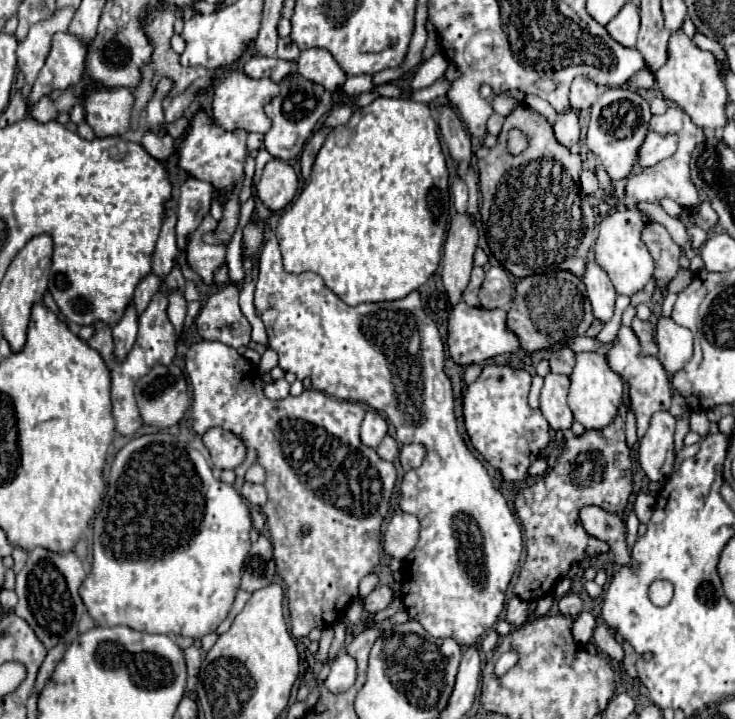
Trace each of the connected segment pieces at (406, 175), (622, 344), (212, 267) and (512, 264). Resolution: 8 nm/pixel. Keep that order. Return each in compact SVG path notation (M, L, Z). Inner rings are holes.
M378 97L374 103L370 103L364 109L356 109L346 125L340 125L332 129L314 161L310 183L304 187L300 197L292 203L290 209L286 209L278 221L276 237L280 243L284 269L288 273L304 273L312 271L318 273L324 283L346 303L346 305L360 305L360 303L374 303L374 301L394 301L402 299L420 285L424 285L430 275L438 269L440 257L442 257L442 243L446 239L448 223L450 223L450 199L448 199L448 169L446 158L440 147L438 139L438 125L430 113L430 107L426 103L418 103L412 99L392 99L392 97Z
M620 325L618 335L614 339L614 345L606 353L606 361L614 373L622 377L622 381L628 385L628 395L630 395L630 409L636 415L636 427L638 427L638 439L644 437L648 423L656 411L668 411L670 409L670 399L672 399L672 389L670 389L670 379L664 371L664 367L658 363L658 357L652 355L642 355L642 345L632 331L632 327Z
M206 215L206 225L200 225L188 243L188 265L194 269L206 285L214 281L214 271L224 263L224 247L202 243L202 235L212 231L218 221L212 215Z
M518 105L506 117L496 147L478 149L476 159L480 169L480 191L482 191L482 207L480 207L482 229L488 247L492 255L500 261L500 265L516 277L528 277L534 273L552 273L552 271L570 271L572 275L582 277L586 271L586 261L594 233L592 227L584 223L584 213L582 213L582 195L578 187L578 177L582 171L580 155L574 157L568 151L568 147L562 147L554 139L552 125L540 113L532 111L526 105ZM510 129L522 129L522 133L528 135L528 147L514 157L506 149L506 139Z

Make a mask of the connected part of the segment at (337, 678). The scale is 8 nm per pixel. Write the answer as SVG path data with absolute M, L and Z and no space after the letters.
M340 653L336 659L330 661L330 673L324 681L328 691L332 693L344 693L354 685L356 679L356 663L350 659L350 655Z

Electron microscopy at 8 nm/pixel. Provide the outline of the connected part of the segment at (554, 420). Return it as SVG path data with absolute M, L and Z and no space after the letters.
M548 373L544 377L544 387L540 393L540 409L554 431L570 429L572 425L572 411L566 403L570 379L566 375Z

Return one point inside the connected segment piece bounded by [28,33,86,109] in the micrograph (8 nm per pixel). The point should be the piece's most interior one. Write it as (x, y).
(65, 65)

